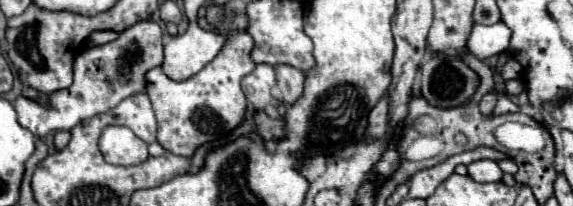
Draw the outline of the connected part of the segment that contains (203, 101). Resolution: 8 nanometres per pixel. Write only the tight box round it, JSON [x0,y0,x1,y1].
[148,34,256,158]

